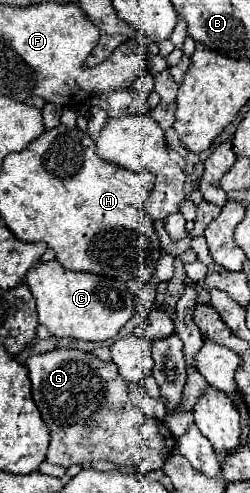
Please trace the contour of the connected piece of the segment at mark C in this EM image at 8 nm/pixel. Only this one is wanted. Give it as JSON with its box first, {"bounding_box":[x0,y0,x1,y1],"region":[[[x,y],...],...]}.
{"bounding_box":[25,260,135,342],"region":[[[55,260],[35,264],[31,272],[27,272],[25,284],[37,302],[39,324],[57,338],[79,338],[91,342],[115,338],[135,312],[135,294],[127,292],[123,282],[97,274],[73,272]]]}

